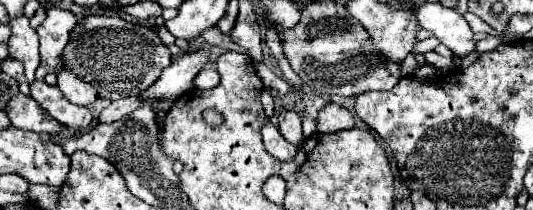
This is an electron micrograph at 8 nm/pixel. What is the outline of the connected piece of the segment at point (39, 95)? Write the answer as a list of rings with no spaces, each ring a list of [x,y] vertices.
[[[33,80],[29,86],[31,86],[31,96],[39,102],[39,106],[43,110],[47,110],[61,124],[77,128],[77,130],[87,128],[91,124],[91,120],[93,120],[91,112],[83,106],[71,104],[61,94],[61,90],[57,90],[57,86],[47,84],[45,80]]]

